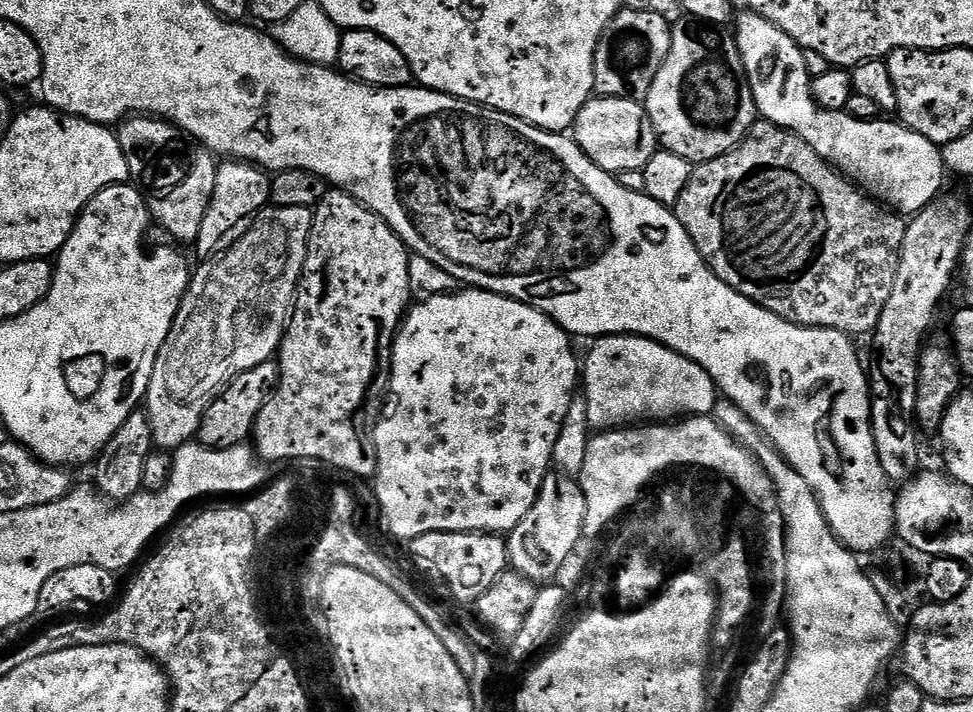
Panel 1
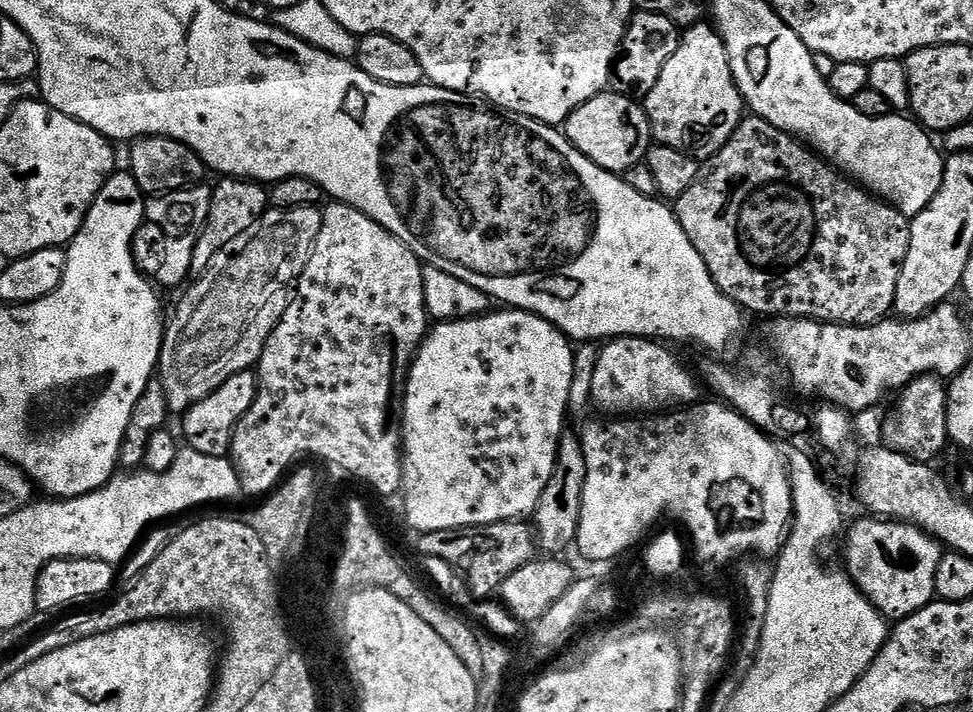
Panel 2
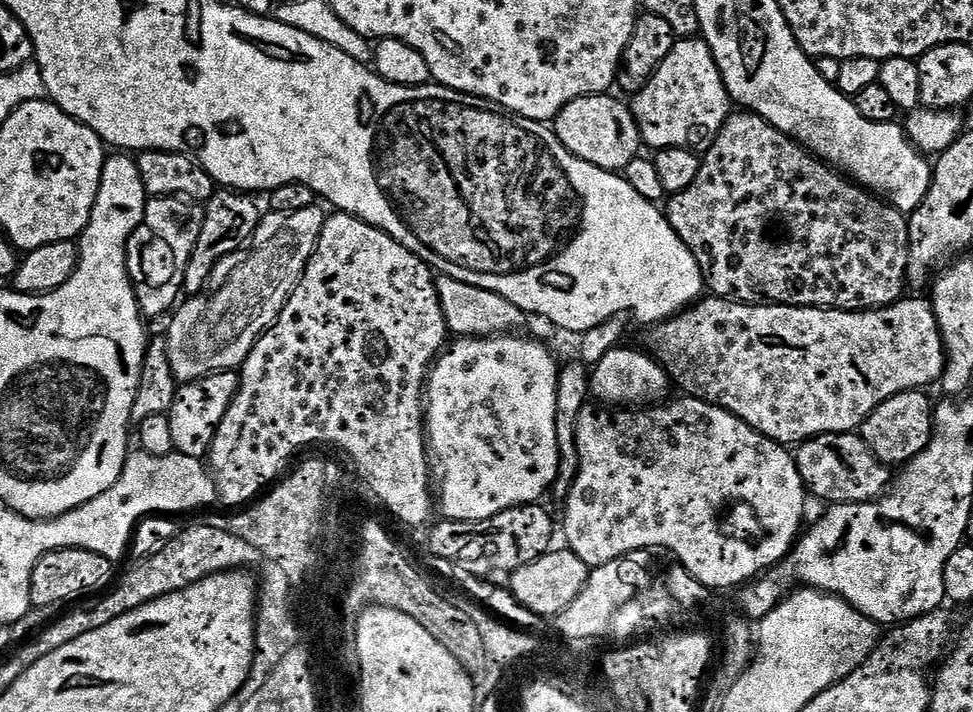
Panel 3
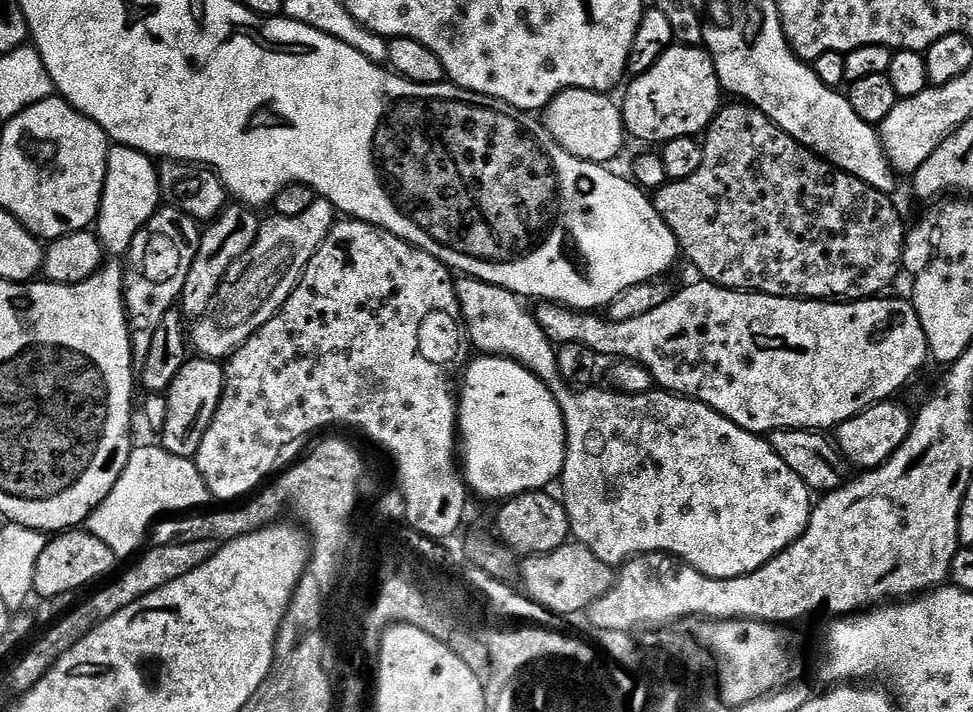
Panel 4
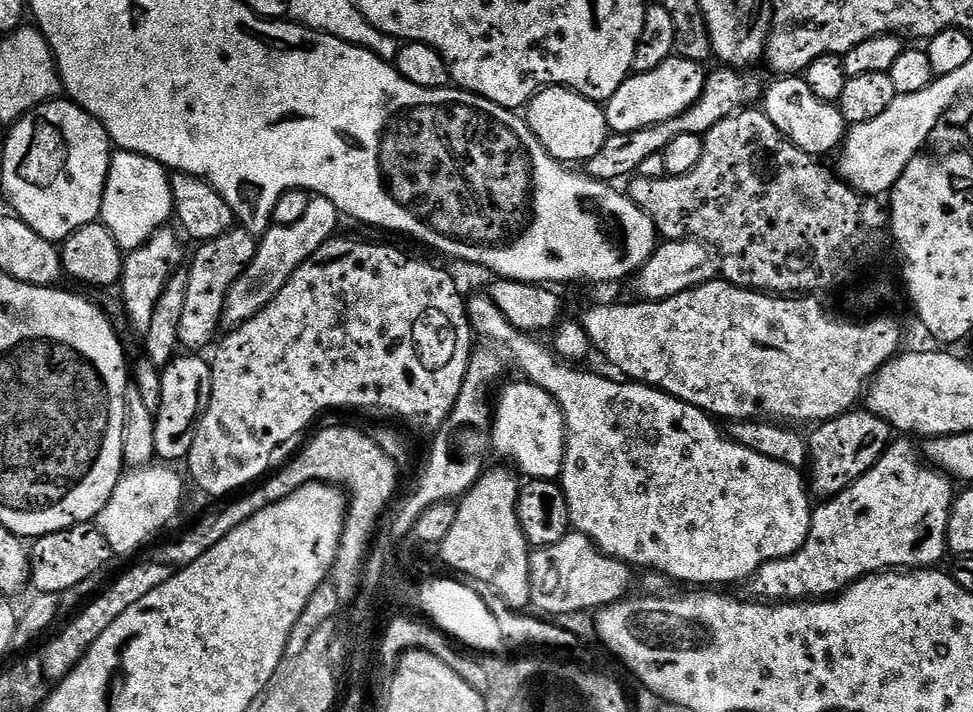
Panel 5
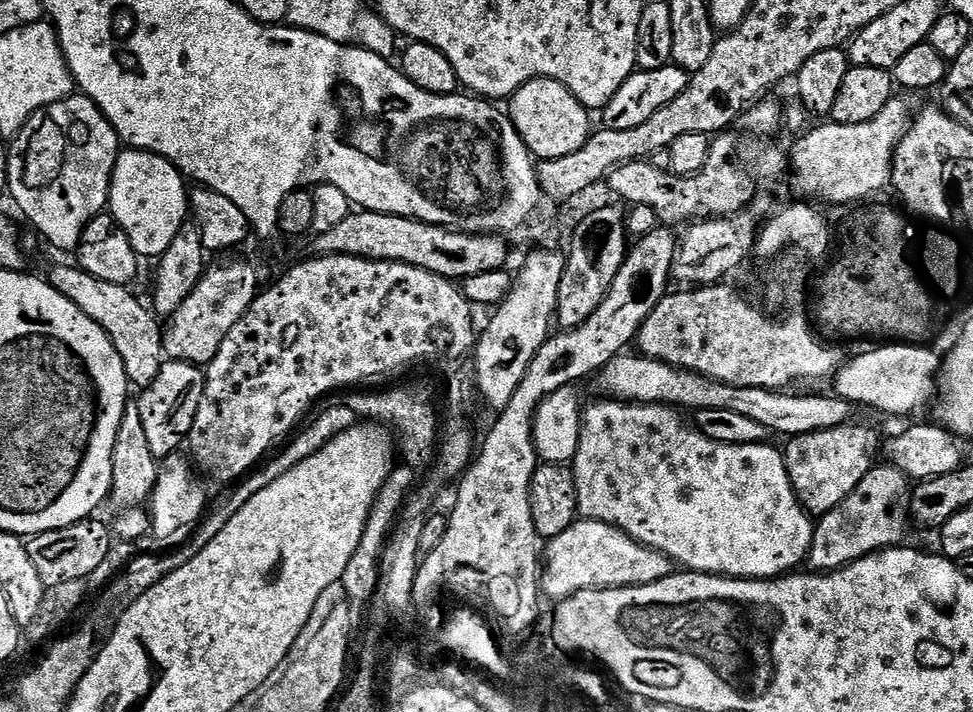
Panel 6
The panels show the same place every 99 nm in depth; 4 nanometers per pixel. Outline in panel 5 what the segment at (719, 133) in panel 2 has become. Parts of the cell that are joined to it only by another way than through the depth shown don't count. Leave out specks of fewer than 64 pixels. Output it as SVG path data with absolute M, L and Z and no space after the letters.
M675 54L654 70L629 76L606 102L604 117L609 129L612 132L633 132L662 122L670 122L670 118L678 118L678 114L682 114L690 106L694 106L694 102L698 102L705 79L704 64L690 62Z

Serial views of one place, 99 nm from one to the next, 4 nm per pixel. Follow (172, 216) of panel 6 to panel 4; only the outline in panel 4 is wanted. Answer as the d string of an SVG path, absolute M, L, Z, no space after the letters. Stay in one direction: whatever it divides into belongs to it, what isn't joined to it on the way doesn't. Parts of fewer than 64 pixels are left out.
M109 147L108 173L104 179L104 193L100 199L100 215L94 221L95 227L102 233L105 245L131 245L132 241L141 235L148 219L161 207L157 171L153 157L147 156L146 153L133 148Z

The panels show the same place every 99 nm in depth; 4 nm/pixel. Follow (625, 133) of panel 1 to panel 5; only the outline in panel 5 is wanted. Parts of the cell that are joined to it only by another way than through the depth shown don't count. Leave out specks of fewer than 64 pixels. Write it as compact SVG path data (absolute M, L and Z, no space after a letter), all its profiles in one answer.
M541 88L526 105L526 119L534 138L542 142L555 160L568 166L575 165L575 160L586 162L594 158L610 135L604 108L597 101L588 100L570 88Z

